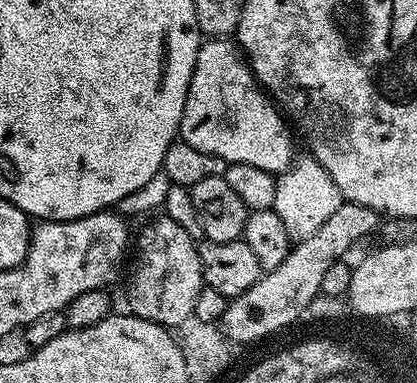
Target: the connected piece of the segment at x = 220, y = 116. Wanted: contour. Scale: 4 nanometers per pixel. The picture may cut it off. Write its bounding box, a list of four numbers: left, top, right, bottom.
[178,37,297,173]

